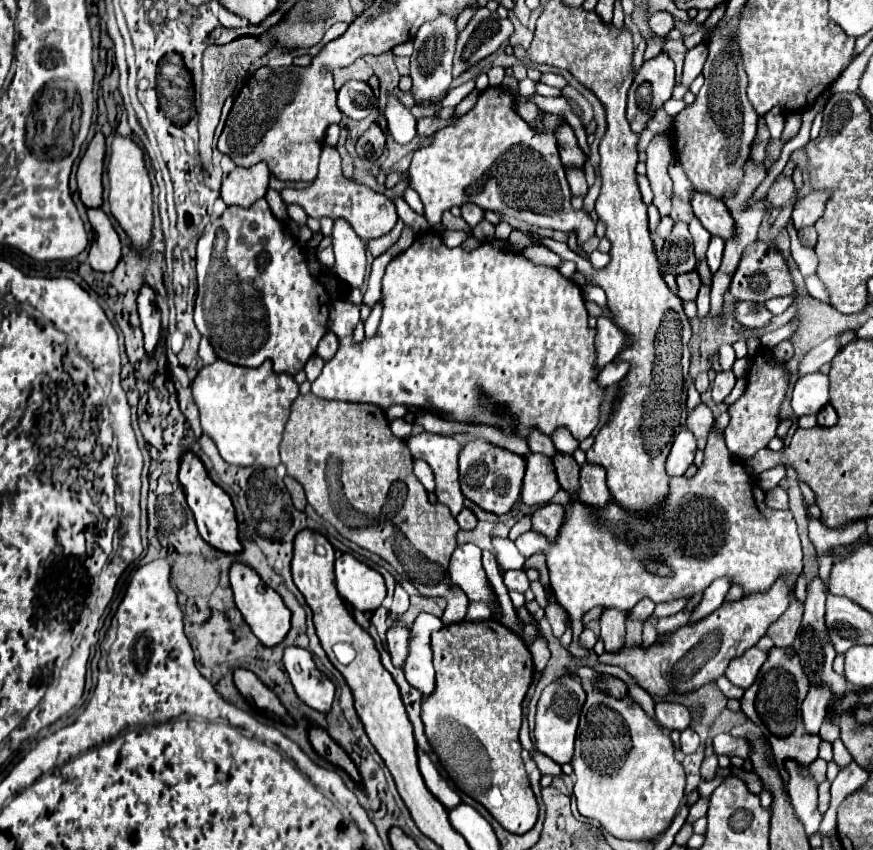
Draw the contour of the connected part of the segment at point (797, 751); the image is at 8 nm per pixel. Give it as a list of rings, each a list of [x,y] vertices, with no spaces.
[[[772,648],[768,654],[768,660],[760,668],[760,676],[756,682],[744,692],[740,704],[742,712],[762,730],[764,738],[768,740],[772,754],[774,754],[774,764],[782,778],[786,776],[784,762],[794,758],[800,764],[808,766],[818,758],[818,746],[820,746],[820,736],[810,734],[804,728],[802,722],[802,712],[800,704],[804,702],[804,696],[808,692],[808,676],[804,676],[800,658],[792,648]]]

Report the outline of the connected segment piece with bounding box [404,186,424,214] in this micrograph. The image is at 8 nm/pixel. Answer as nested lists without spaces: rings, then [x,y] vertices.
[[[408,186],[406,188],[406,192],[404,192],[404,200],[406,200],[406,204],[414,210],[414,212],[418,212],[418,214],[422,214],[422,202],[420,202],[420,198],[418,198],[418,194]]]

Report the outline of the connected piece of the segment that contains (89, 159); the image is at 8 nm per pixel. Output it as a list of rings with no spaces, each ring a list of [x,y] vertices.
[[[96,132],[92,138],[84,158],[78,166],[78,190],[80,198],[88,208],[102,206],[102,170],[104,170],[104,156],[106,156],[106,142],[104,134]]]

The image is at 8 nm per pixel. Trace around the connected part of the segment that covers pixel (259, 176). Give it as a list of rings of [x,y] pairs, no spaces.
[[[264,162],[252,168],[234,168],[222,182],[222,200],[226,206],[244,206],[250,208],[256,200],[264,198],[268,190],[270,172]]]

